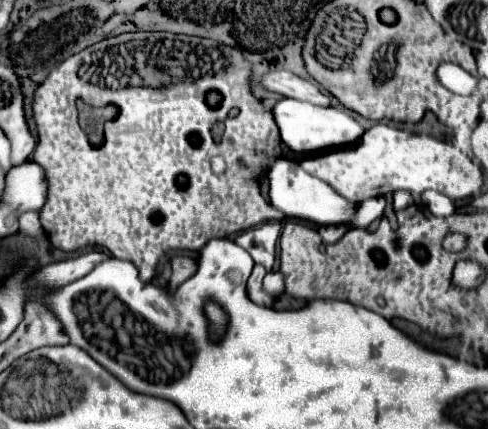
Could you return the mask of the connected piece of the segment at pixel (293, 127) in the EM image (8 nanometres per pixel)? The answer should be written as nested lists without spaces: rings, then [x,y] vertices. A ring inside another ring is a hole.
[[[283,98],[273,108],[273,114],[275,114],[277,126],[281,130],[283,142],[295,154],[309,154],[309,152],[319,152],[319,150],[327,150],[327,148],[341,148],[341,146],[357,142],[365,134],[365,128],[359,122],[359,118],[353,116],[351,112],[339,110],[339,108],[323,108],[323,106],[315,106],[309,102]]]

